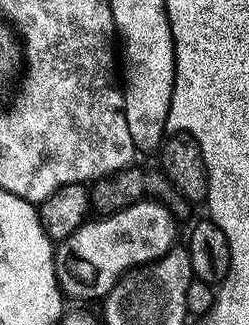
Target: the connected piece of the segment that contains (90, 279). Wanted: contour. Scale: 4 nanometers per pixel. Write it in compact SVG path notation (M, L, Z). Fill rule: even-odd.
M146 199L113 213L103 221L90 220L69 239L68 246L58 250L58 262L62 264L59 269L62 292L68 298L104 299L134 269L161 261L176 248L179 223L164 202Z

